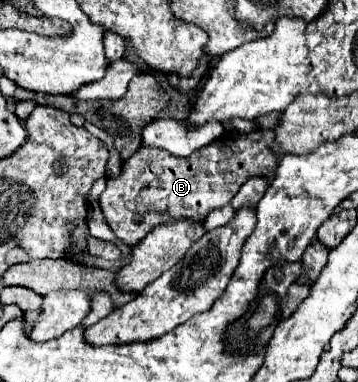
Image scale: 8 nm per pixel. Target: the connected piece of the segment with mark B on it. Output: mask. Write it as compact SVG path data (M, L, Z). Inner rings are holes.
M253 130L249 134L227 134L211 142L211 146L205 146L203 150L197 150L195 154L187 158L177 158L163 148L143 146L127 162L123 162L123 174L119 178L107 180L107 188L99 198L105 220L111 226L113 234L127 246L137 246L149 234L149 230L169 220L185 218L193 222L203 222L211 210L227 206L231 198L237 194L237 190L249 178L271 176L275 172L275 168L281 162L283 152L275 150L273 140L275 140L273 130Z

